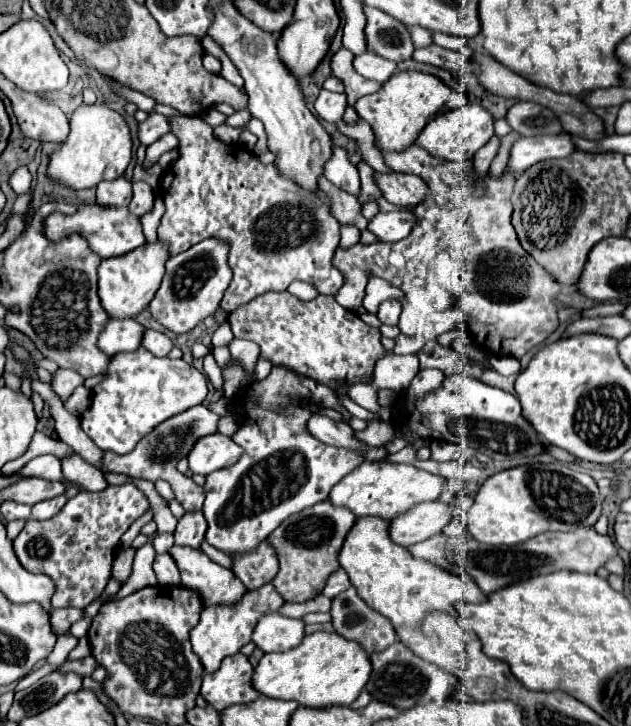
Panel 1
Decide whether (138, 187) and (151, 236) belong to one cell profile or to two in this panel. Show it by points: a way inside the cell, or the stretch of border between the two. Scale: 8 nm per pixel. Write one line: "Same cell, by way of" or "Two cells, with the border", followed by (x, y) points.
Two cells, with the border (140, 219), (142, 217), (145, 217), (151, 210), (153, 210), (153, 206), (157, 195)

